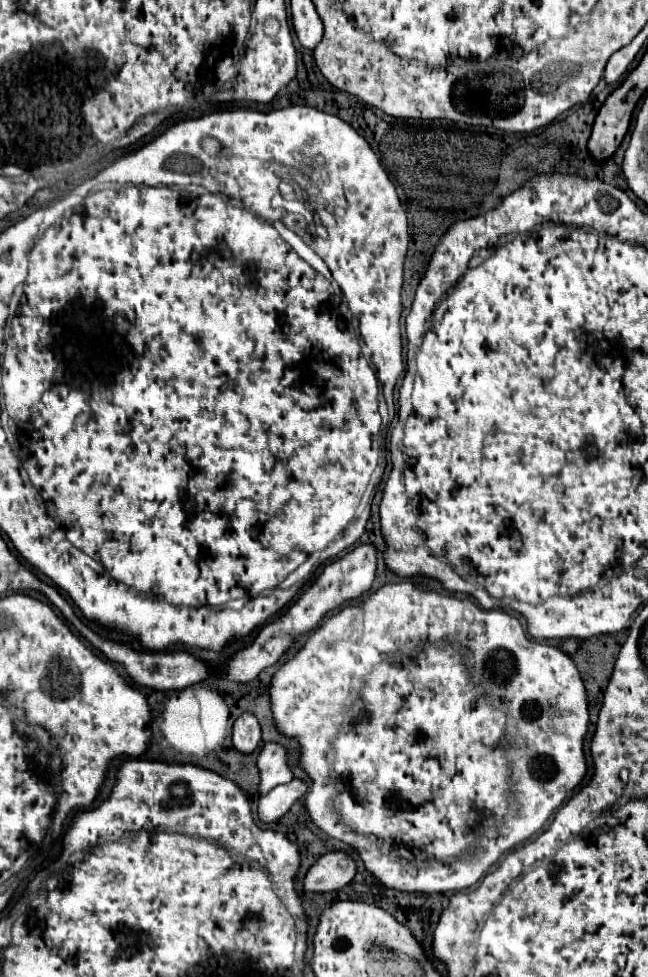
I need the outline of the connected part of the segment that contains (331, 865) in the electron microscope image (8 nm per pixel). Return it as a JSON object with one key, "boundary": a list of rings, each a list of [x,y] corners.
{"boundary":[[[336,850],[320,856],[304,878],[304,888],[312,892],[332,892],[344,888],[356,876],[356,862],[350,854]]]}

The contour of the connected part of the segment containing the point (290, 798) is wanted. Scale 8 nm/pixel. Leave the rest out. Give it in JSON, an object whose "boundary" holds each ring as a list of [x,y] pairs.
{"boundary":[[[294,778],[288,784],[274,786],[268,794],[260,796],[258,818],[266,824],[280,820],[296,800],[300,800],[308,792],[308,784],[302,778]]]}

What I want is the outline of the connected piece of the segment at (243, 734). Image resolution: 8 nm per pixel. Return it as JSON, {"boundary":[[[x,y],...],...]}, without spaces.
{"boundary":[[[244,712],[236,718],[234,722],[234,732],[232,732],[232,744],[236,750],[250,754],[258,748],[260,744],[260,724],[252,712]]]}

